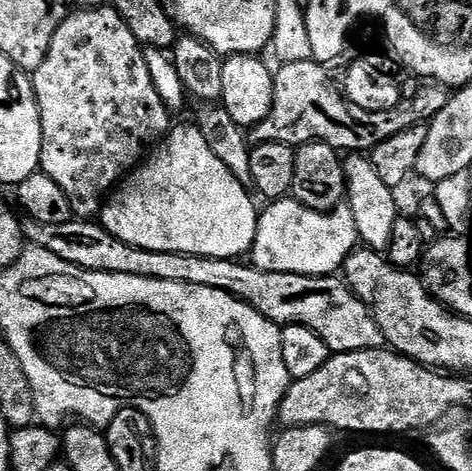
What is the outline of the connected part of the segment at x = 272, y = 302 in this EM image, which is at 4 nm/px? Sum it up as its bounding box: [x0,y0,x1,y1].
[22,218,385,354]

